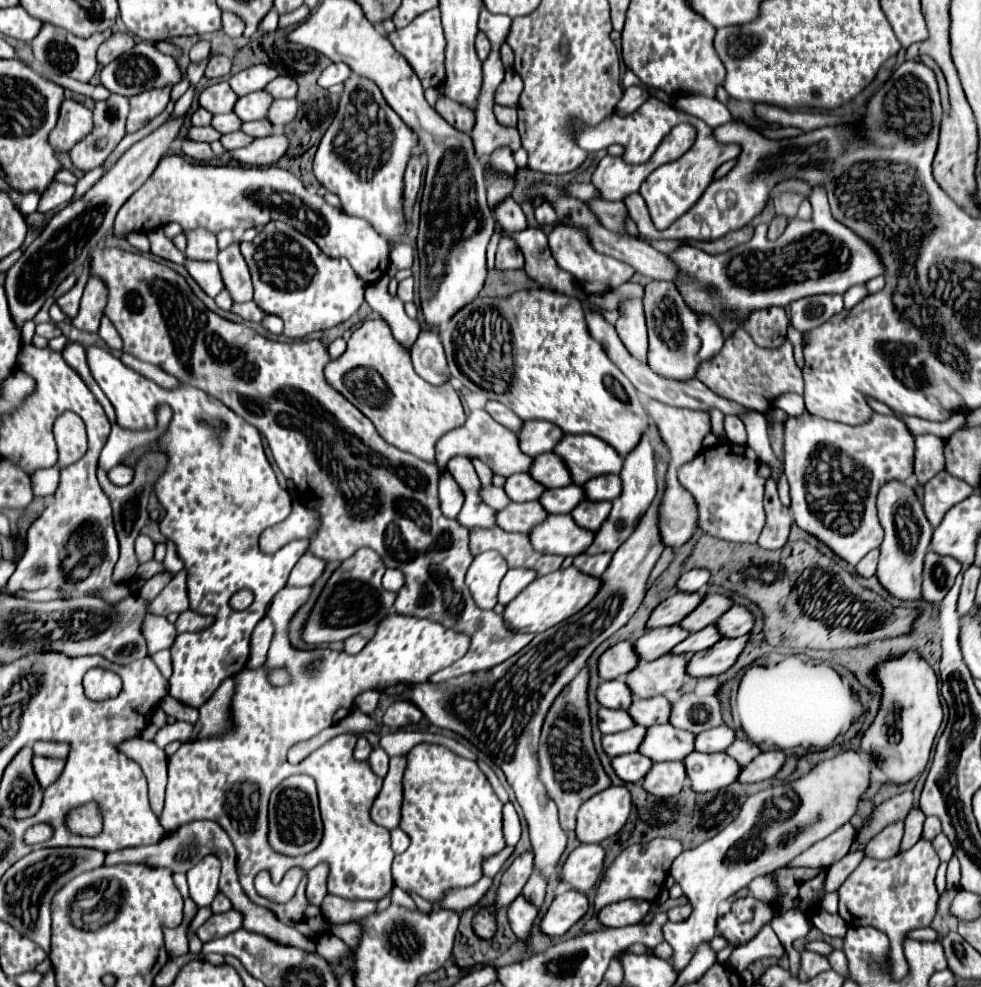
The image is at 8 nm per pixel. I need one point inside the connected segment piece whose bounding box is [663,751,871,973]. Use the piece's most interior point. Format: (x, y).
(774, 826)

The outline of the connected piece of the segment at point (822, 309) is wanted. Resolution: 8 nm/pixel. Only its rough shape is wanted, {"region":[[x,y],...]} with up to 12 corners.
{"region":[[841,295],[791,303],[791,323],[803,333],[843,311]]}

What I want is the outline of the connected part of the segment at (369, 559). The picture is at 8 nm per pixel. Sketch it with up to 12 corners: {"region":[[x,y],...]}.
{"region":[[361,549],[327,581],[303,639],[345,641],[395,613],[383,559]]}

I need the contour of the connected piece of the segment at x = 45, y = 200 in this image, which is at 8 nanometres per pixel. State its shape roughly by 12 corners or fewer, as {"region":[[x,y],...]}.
{"region":[[51,183],[41,195],[41,213],[67,205],[75,187]]}

